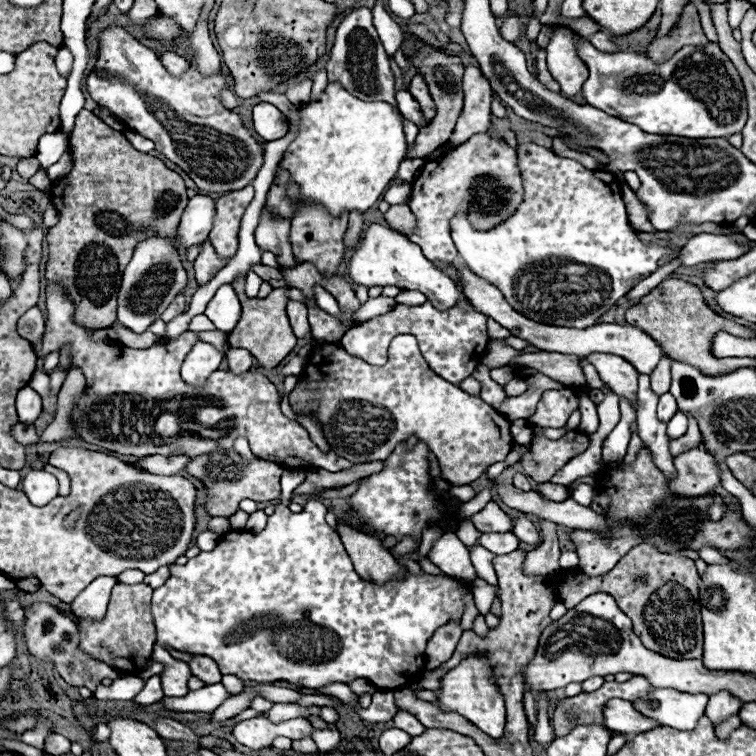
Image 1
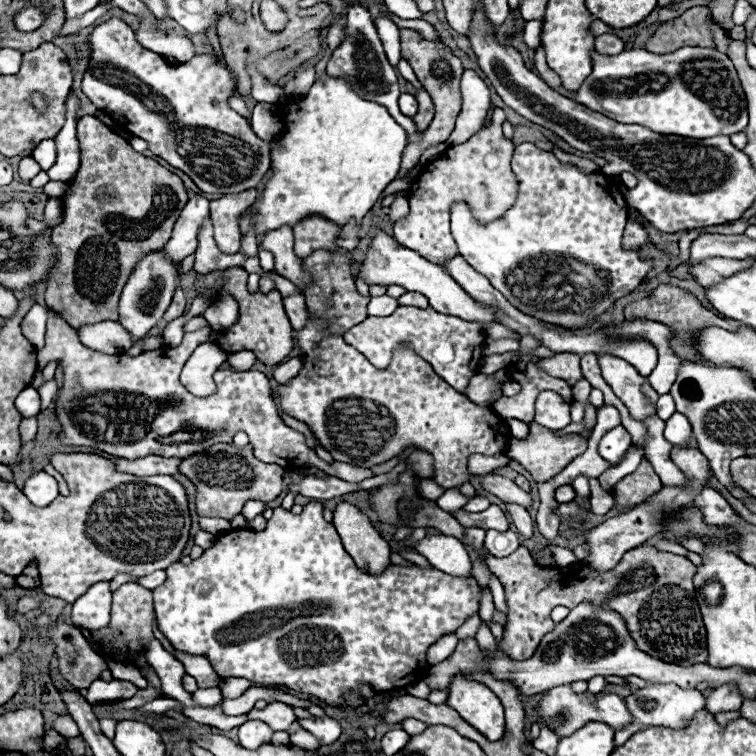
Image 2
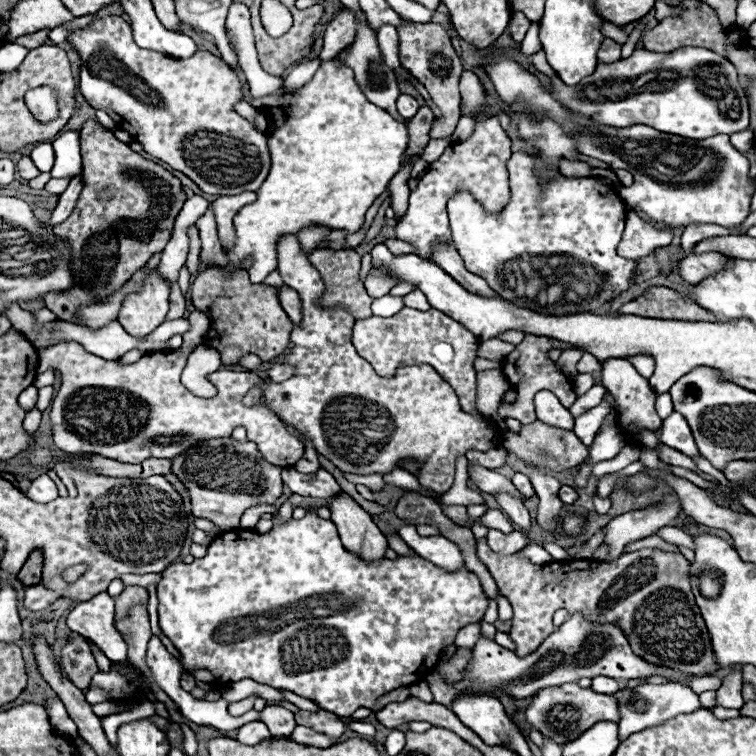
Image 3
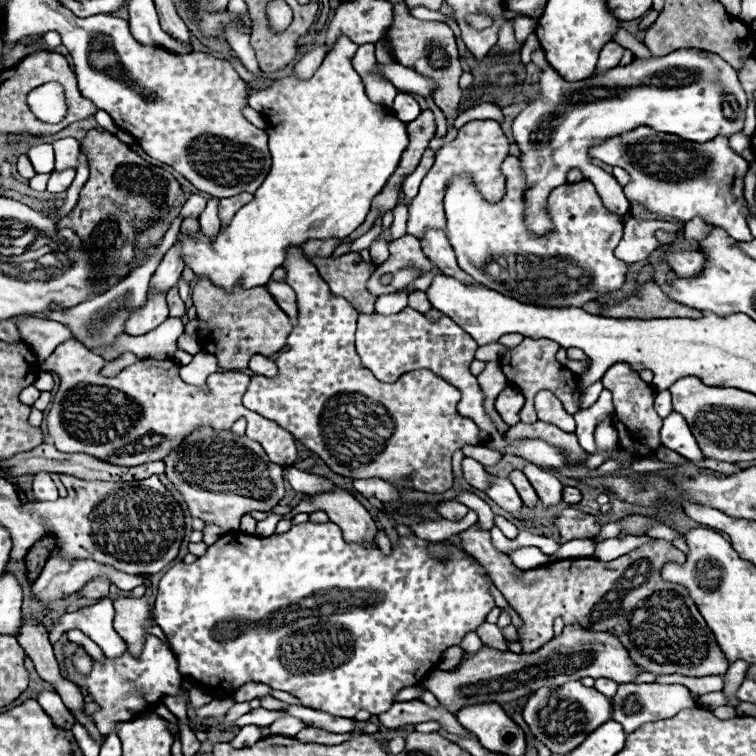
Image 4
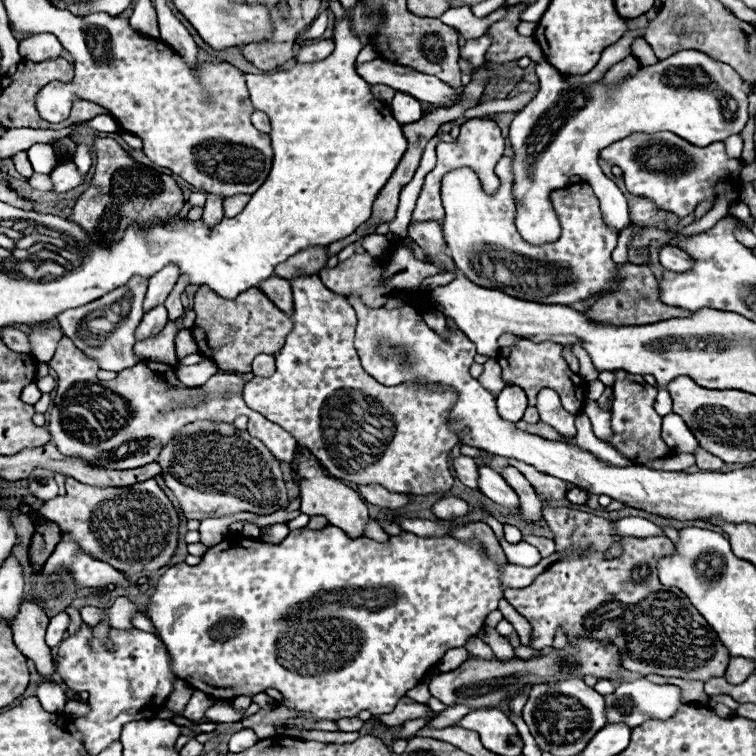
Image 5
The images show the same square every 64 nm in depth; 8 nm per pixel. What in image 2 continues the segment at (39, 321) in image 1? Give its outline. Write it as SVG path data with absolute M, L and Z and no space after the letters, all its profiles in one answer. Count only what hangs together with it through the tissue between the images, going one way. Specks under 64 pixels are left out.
M34 304L34 306L30 308L30 312L22 318L20 330L22 330L22 334L24 334L36 348L42 348L46 318L48 318L48 308L42 308L42 306L38 306L38 304Z

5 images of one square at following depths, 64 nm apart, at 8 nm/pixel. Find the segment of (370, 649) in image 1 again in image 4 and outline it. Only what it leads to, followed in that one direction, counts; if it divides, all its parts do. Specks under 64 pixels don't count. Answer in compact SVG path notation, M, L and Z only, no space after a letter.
M308 520L292 526L288 532L272 534L268 538L256 534L228 532L212 546L208 546L206 554L200 556L194 564L176 562L168 572L164 572L154 600L154 618L156 624L164 630L172 646L172 652L178 658L178 670L184 676L192 676L194 680L202 682L198 686L206 688L214 696L228 696L246 682L262 682L274 690L284 690L294 694L308 708L322 710L340 718L354 718L358 710L368 710L370 714L386 712L386 708L390 708L390 702L394 702L396 692L400 692L406 686L420 684L426 678L426 674L440 662L442 652L450 646L460 644L464 634L476 630L484 622L486 614L494 608L494 600L488 592L488 586L492 582L488 572L474 558L466 556L466 552L452 546L450 540L446 540L446 544L450 550L450 560L442 564L426 552L424 548L426 542L420 538L400 538L398 546L392 548L392 554L386 556L378 548L346 544L342 540L340 528L332 522L316 524Z

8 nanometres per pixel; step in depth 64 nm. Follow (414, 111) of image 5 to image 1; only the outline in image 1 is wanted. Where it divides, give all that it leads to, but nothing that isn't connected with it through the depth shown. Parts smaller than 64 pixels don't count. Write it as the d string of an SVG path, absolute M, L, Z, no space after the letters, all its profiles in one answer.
M398 90L398 92L396 92L396 104L398 104L402 116L406 116L406 120L414 122L418 128L426 128L426 126L430 124L430 122L424 118L424 114L420 112L420 106L418 106L418 102L412 98L410 92Z

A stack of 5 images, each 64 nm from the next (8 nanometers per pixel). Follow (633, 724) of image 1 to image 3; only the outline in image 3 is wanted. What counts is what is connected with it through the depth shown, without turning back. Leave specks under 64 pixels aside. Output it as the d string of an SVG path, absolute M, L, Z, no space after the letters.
M568 682L562 686L540 690L526 710L526 720L556 744L564 744L566 740L578 738L596 722L620 722L620 712L614 696L596 694L592 688L580 688L576 682Z

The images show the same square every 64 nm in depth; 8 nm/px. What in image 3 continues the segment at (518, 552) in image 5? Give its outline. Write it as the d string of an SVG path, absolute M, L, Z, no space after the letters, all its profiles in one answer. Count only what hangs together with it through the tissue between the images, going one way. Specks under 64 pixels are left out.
M526 546L524 550L524 556L532 562L532 564L546 564L546 562L552 562L552 556L542 548L542 546Z

